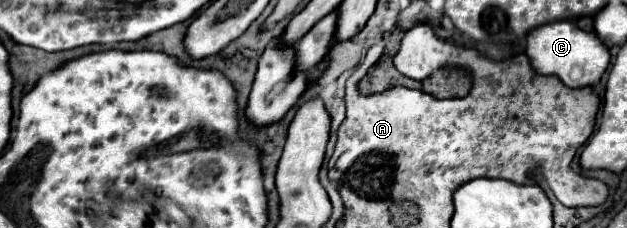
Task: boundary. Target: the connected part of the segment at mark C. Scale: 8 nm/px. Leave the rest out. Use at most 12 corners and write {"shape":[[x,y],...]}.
{"shape":[[573,21],[541,25],[525,53],[541,75],[593,87],[609,49]]}

